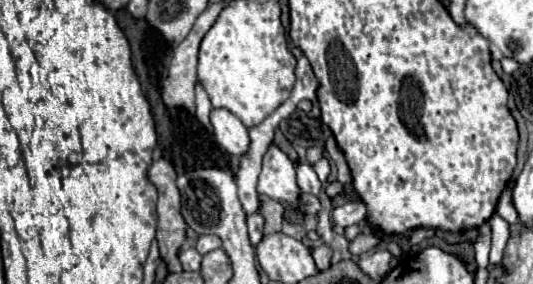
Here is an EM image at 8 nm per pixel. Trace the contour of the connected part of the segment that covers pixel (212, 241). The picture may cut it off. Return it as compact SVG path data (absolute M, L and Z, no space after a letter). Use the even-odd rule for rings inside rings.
M201 236L195 248L197 248L199 254L207 254L207 252L219 248L219 246L221 246L221 240L217 236Z

